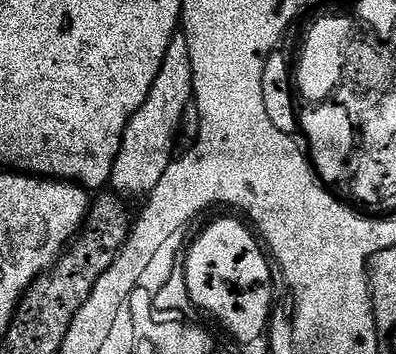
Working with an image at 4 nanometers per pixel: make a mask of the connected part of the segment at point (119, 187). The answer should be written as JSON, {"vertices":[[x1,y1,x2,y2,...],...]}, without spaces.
{"vertices":[[177,31,172,37,166,59,158,71,158,79,154,79,154,87,150,87,150,95,146,95,146,103,132,117,128,118,128,126,124,132,124,138,120,144,120,153,116,156,116,162,112,168,111,188,117,194,141,193,147,195,154,187,158,187,158,179,166,175,166,171,172,166,174,153,172,154,172,136,184,117,184,112,189,112,192,96,192,68,190,67,190,47,188,38,183,32]]}

